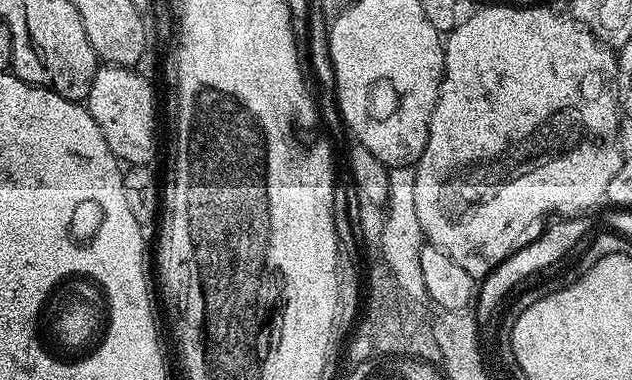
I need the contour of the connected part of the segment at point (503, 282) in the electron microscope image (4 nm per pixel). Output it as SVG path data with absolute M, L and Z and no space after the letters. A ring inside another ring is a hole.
M571 216L566 220L556 221L559 223L556 224L555 231L553 231L553 226L550 233L540 238L539 241L529 244L517 252L513 252L513 256L509 256L498 268L496 268L495 271L482 279L481 285L477 290L477 301L473 306L473 312L479 317L480 323L490 323L492 319L496 317L495 309L497 309L502 302L505 302L508 295L514 291L515 285L521 280L525 280L525 276L535 276L539 271L554 266L562 262L564 258L568 257L569 251L572 248L578 247L580 243L592 233L591 222L587 218L590 217ZM570 246L575 247L570 248Z

